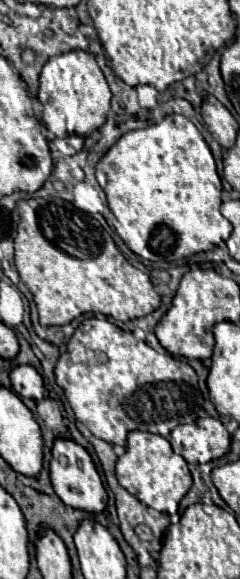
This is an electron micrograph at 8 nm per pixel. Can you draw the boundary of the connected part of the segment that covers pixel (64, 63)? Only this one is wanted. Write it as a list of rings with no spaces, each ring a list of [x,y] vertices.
[[[71,50],[47,60],[39,74],[37,100],[43,104],[43,124],[57,138],[65,138],[71,134],[89,136],[93,130],[103,126],[107,118],[111,90],[95,62],[95,56],[83,50]]]

